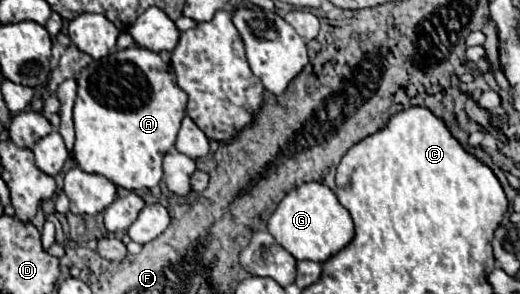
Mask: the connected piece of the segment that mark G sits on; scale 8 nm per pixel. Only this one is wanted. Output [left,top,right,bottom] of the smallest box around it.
[267,182,353,262]

